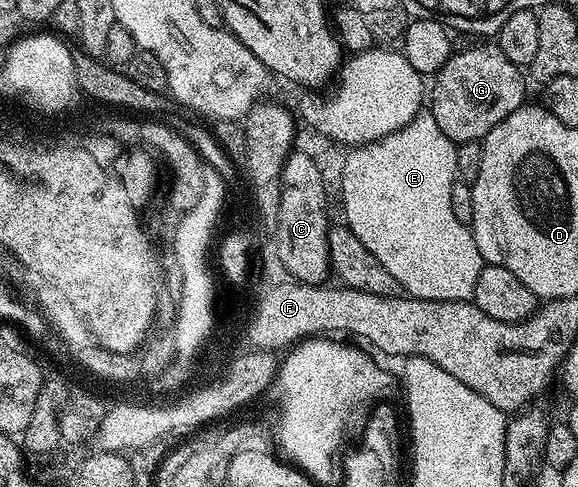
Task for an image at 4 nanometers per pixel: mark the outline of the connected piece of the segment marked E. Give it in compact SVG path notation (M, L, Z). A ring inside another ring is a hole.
M418 113L403 129L373 143L360 144L348 152L346 168L342 170L342 189L339 203L345 206L344 222L363 241L379 265L399 281L402 292L414 299L443 301L472 300L475 281L483 260L479 245L475 245L472 230L455 217L451 209L451 189L458 182L455 169L457 144L451 142L435 125L432 113Z

